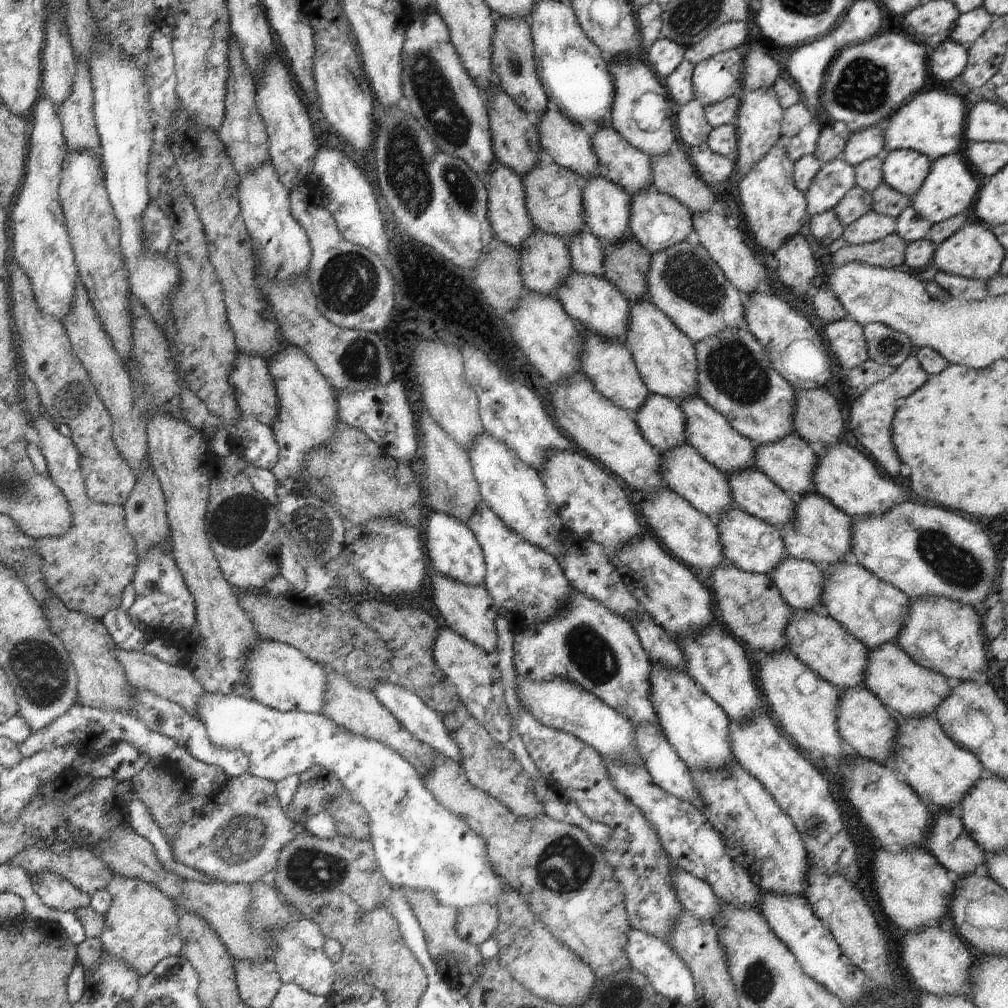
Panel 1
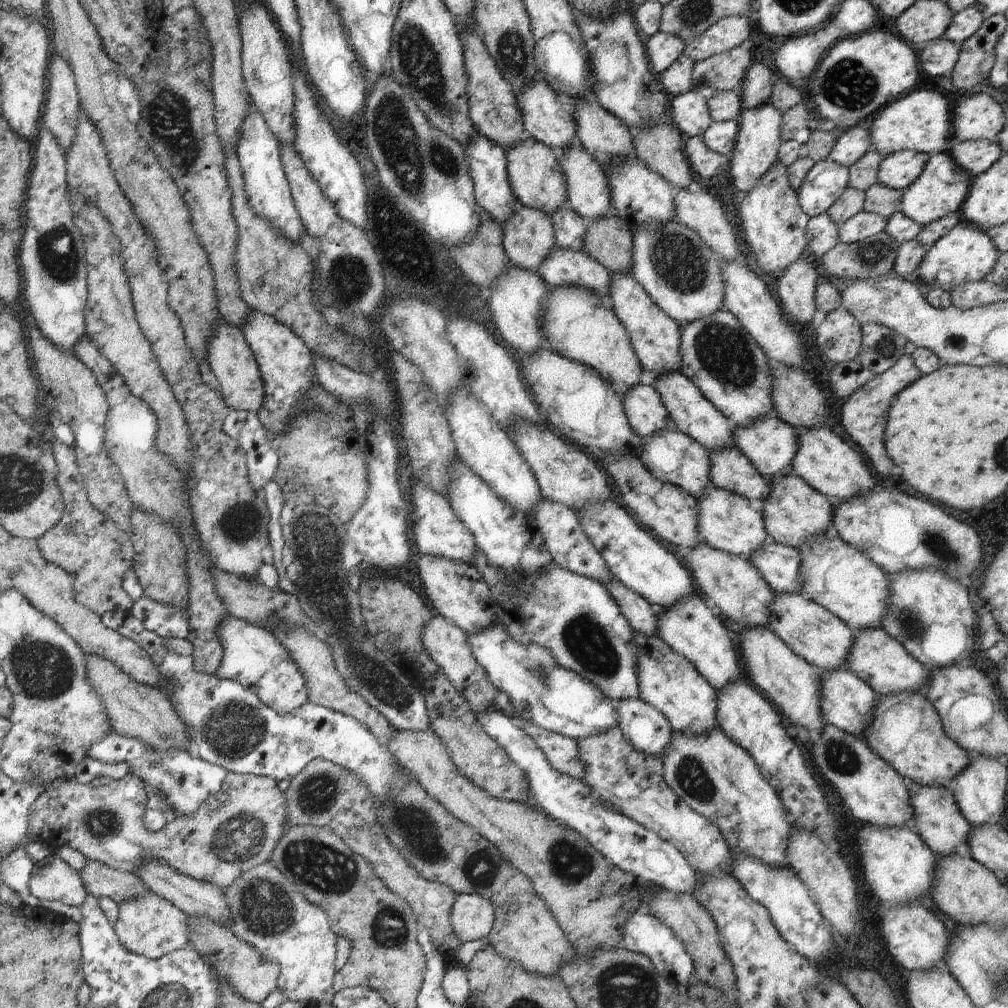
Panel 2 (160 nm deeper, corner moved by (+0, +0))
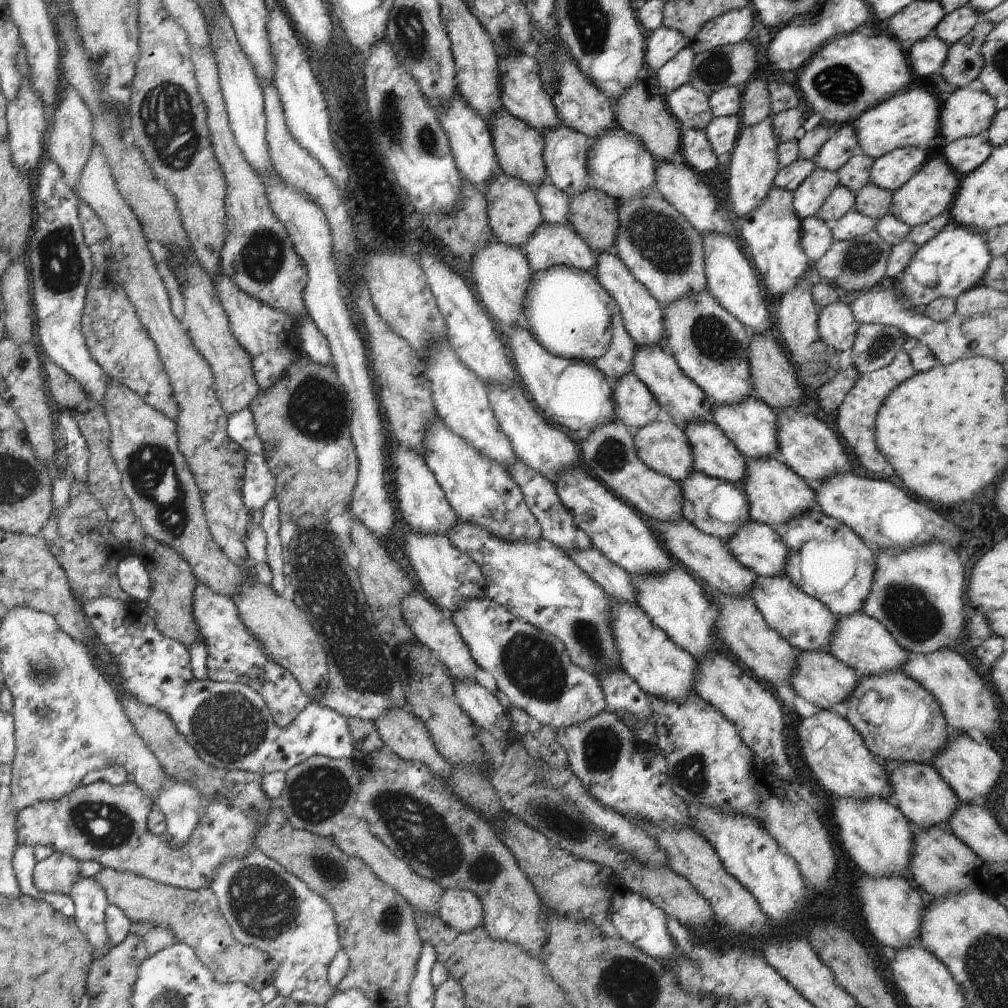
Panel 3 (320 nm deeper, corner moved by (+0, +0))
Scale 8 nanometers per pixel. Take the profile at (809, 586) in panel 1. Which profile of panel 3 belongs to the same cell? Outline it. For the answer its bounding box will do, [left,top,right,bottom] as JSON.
[724,518,788,576]

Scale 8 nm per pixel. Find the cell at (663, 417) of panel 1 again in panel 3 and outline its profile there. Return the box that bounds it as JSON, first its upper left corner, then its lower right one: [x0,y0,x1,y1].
[611,371,662,428]

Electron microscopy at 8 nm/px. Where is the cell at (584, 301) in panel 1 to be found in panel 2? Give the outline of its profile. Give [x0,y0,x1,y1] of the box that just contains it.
[538,244,613,309]

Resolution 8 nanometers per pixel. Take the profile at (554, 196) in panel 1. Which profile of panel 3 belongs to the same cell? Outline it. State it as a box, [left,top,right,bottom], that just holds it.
[486,108,548,189]

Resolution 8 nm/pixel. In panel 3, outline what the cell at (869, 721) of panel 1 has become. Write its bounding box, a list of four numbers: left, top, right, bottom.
[791,650,858,709]

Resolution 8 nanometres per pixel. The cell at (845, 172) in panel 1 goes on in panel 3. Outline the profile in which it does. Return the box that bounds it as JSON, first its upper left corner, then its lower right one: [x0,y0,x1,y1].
[793,168,838,219]

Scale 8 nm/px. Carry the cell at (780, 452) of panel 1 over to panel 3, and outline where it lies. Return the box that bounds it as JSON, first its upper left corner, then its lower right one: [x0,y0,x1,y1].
[712,395,778,458]

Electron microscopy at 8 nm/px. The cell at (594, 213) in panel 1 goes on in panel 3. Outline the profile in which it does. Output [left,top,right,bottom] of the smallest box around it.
[541,123,591,196]

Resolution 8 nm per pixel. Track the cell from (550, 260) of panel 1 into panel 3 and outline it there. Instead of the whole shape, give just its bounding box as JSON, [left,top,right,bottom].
[479,170,544,249]

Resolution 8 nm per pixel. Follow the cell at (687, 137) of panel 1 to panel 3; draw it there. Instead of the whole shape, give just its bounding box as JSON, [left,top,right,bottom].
[666,83,713,129]

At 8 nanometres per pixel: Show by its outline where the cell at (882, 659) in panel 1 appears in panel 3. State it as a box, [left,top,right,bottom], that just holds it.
[828,610,914,676]

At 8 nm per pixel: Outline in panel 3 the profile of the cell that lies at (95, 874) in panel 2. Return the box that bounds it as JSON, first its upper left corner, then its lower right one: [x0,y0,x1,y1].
[93,868,279,992]

